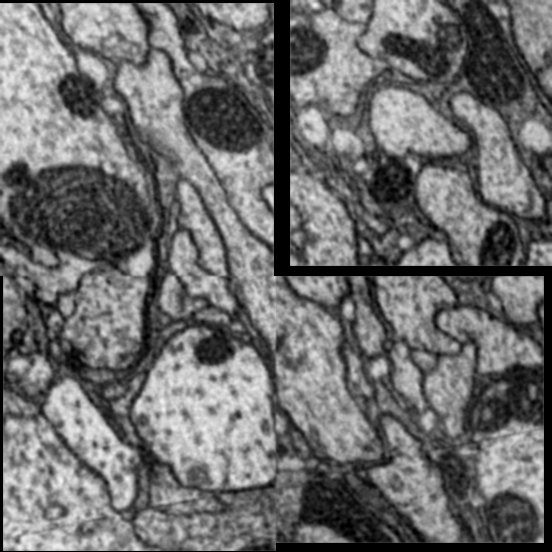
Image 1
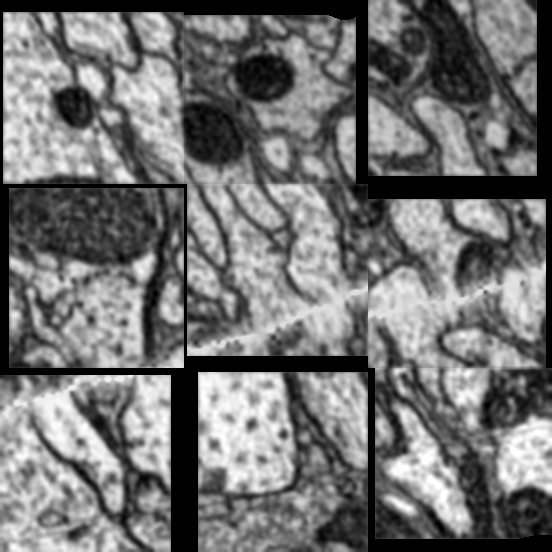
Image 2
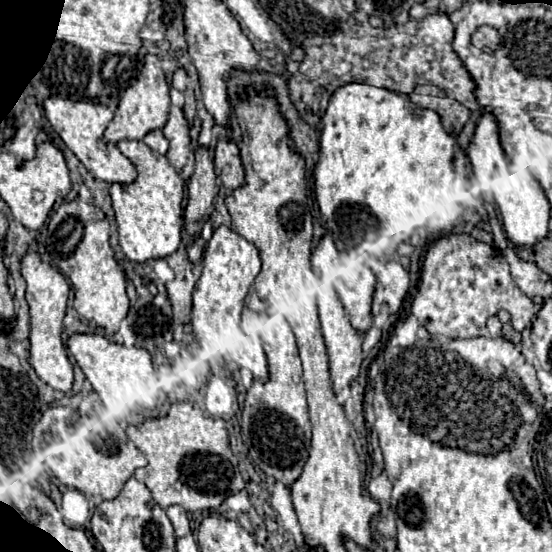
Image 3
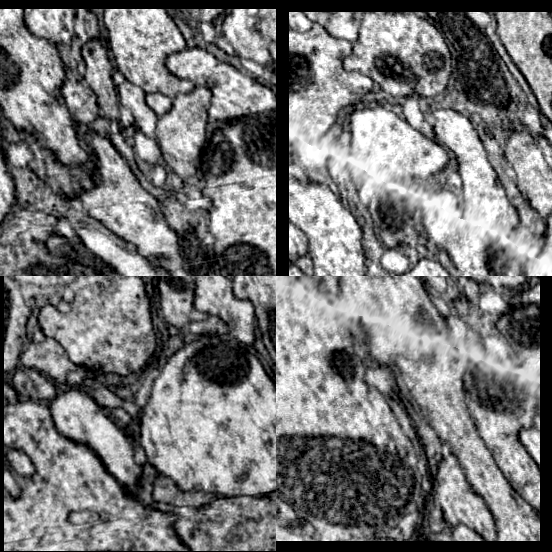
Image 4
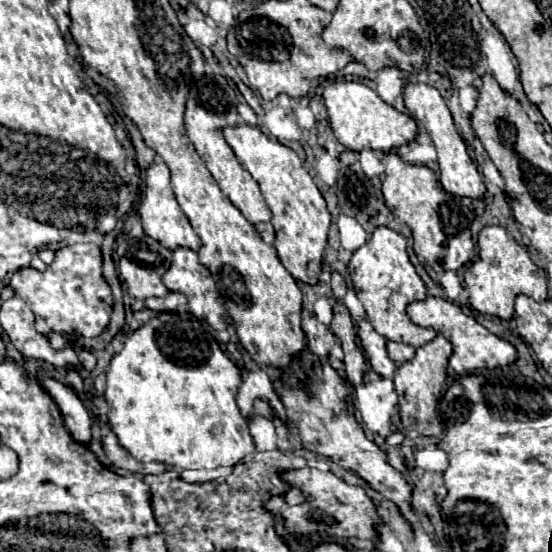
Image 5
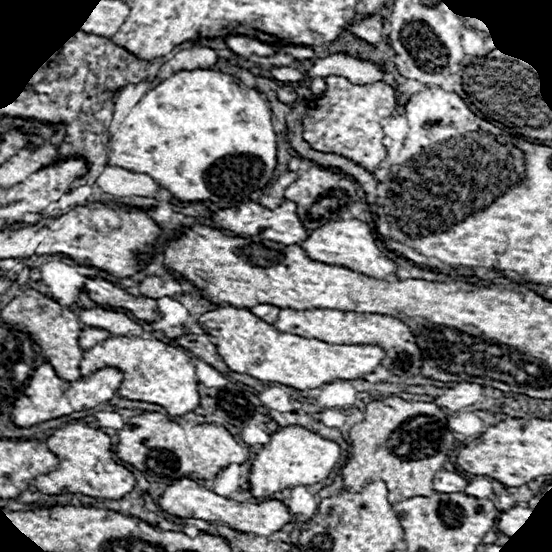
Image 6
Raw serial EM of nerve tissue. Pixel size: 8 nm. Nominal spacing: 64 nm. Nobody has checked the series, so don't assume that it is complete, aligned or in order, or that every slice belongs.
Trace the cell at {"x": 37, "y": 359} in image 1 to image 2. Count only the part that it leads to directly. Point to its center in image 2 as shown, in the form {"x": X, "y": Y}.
{"x": 25, "y": 384}

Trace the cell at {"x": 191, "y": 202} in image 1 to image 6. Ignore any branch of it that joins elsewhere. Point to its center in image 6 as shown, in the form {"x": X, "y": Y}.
{"x": 348, "y": 244}

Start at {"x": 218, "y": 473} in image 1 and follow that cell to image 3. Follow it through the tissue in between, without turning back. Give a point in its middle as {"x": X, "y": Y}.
{"x": 385, "y": 165}

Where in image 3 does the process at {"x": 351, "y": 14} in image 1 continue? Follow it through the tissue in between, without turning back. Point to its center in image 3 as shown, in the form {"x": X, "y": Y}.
{"x": 133, "y": 530}

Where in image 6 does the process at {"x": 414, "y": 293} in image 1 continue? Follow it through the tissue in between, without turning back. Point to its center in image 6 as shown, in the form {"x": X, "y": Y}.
{"x": 153, "y": 371}

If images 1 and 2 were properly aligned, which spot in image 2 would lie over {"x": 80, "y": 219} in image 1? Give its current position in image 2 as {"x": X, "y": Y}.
{"x": 85, "y": 222}

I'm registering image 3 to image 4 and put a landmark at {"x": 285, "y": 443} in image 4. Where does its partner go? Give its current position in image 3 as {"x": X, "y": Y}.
{"x": 494, "y": 455}

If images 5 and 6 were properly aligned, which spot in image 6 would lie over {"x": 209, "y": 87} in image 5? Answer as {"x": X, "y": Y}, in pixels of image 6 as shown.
{"x": 415, "y": 365}

